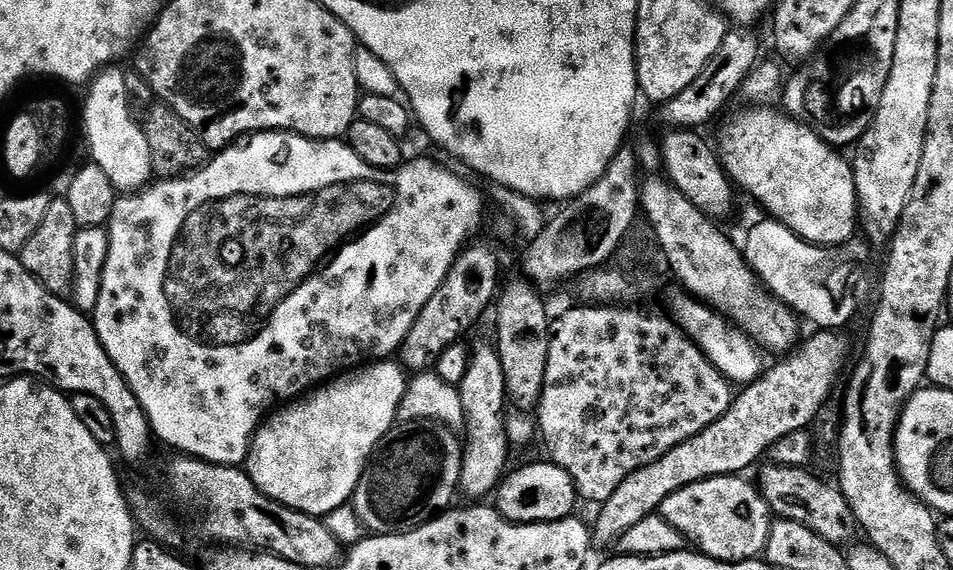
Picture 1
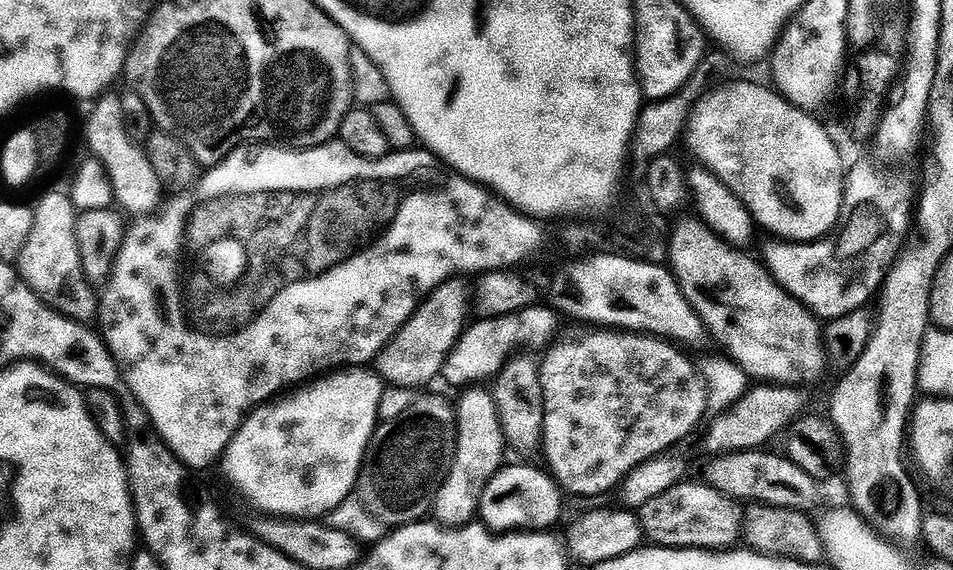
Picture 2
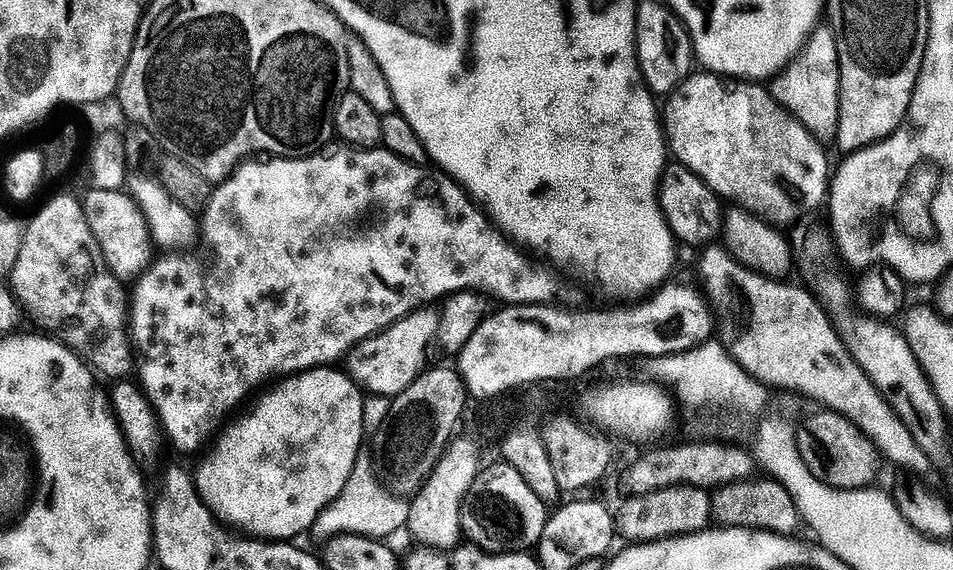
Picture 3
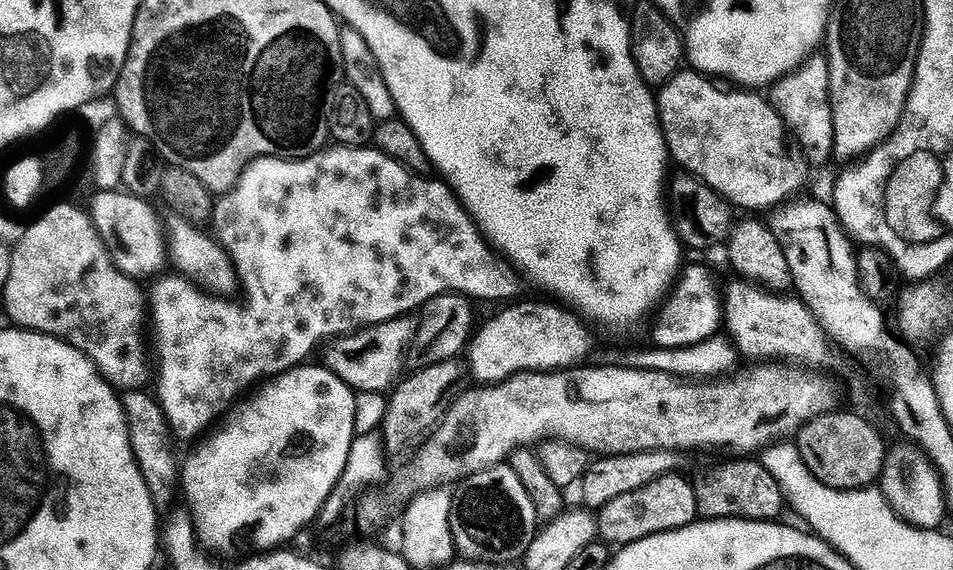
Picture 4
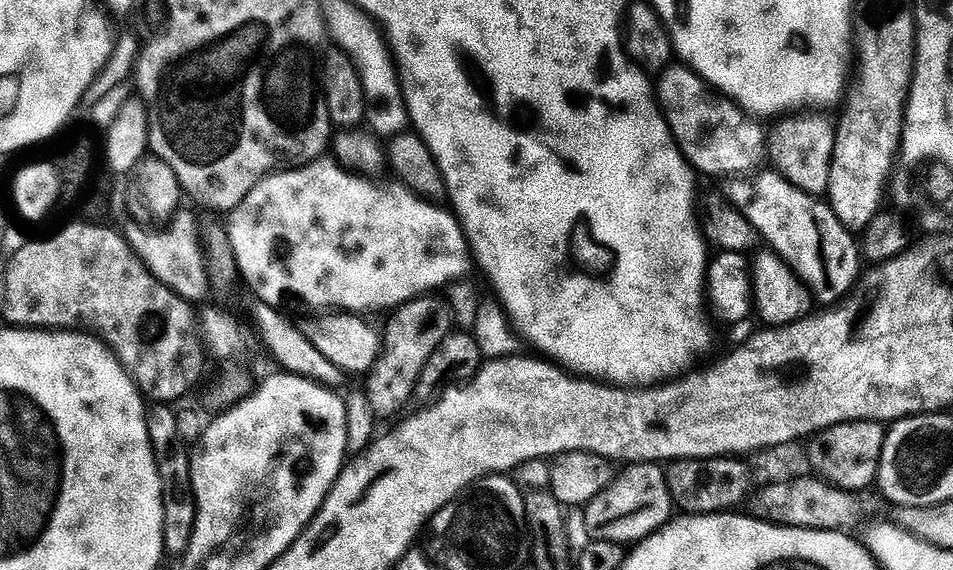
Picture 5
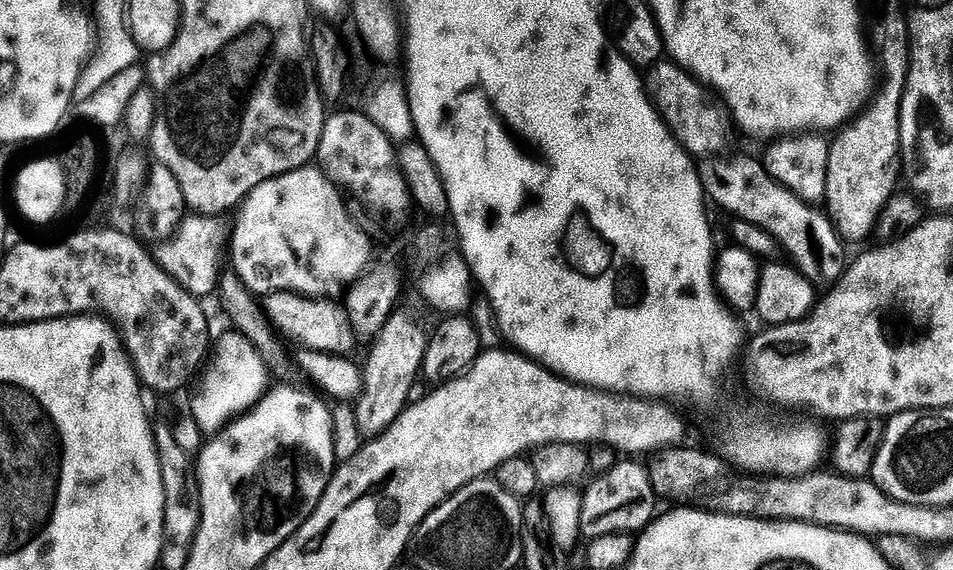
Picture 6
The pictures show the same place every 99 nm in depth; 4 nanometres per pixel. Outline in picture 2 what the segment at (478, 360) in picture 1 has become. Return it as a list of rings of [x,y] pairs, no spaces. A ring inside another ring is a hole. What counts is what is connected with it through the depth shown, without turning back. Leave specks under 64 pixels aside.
[[[472,386],[465,392],[456,406],[457,442],[455,460],[448,472],[443,486],[436,492],[433,500],[433,517],[441,527],[464,527],[476,516],[482,489],[489,484],[490,478],[503,467],[504,448],[508,443],[504,439],[499,414],[493,393]]]

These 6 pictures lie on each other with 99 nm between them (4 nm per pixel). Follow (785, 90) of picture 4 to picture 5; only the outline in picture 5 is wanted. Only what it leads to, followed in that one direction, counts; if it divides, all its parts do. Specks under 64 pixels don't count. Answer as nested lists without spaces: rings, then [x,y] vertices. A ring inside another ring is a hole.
[[[788,114],[783,117],[779,121],[780,125],[777,126],[776,129],[771,129],[770,132],[770,158],[772,162],[776,162],[774,164],[775,171],[779,172],[781,176],[785,176],[791,184],[794,186],[798,186],[798,190],[802,190],[803,192],[808,192],[810,195],[820,198],[827,193],[828,183],[830,182],[830,166],[832,165],[832,155],[834,154],[834,146],[836,145],[836,129],[834,127],[833,121],[828,121],[824,116],[792,116],[796,114]]]

